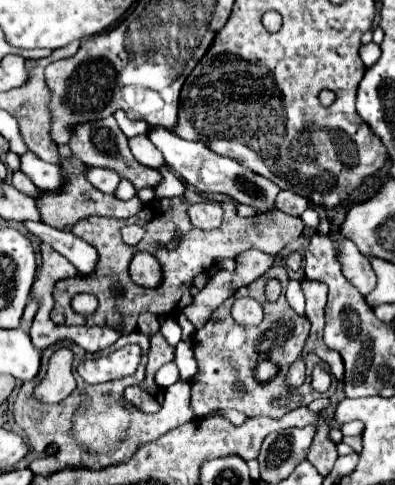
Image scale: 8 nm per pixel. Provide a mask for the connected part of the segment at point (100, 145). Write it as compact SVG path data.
M110 115L106 119L98 119L98 121L88 121L88 123L78 123L74 129L72 129L72 135L70 135L70 149L72 153L84 161L86 165L90 167L108 167L108 169L114 169L120 173L120 177L128 179L136 191L140 187L146 187L152 185L152 183L158 183L158 173L150 167L144 167L142 163L136 163L132 159L132 153L128 151L128 139L124 137L124 133L118 129L116 125L116 119Z

